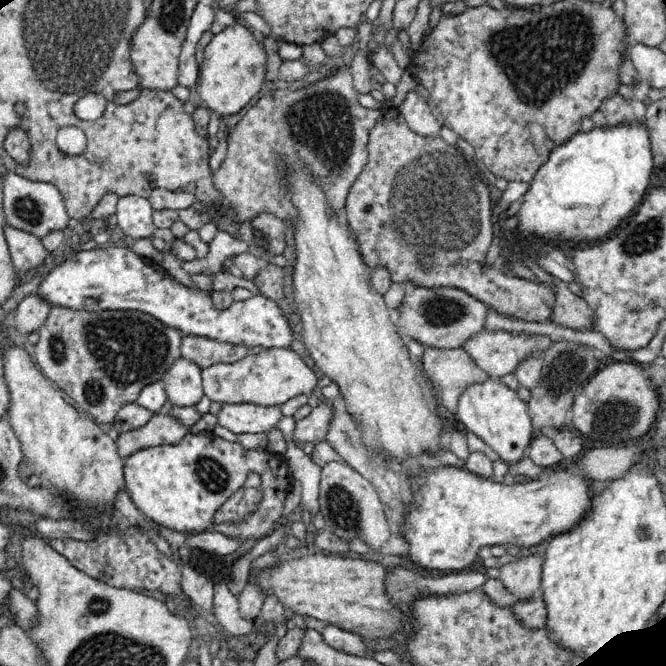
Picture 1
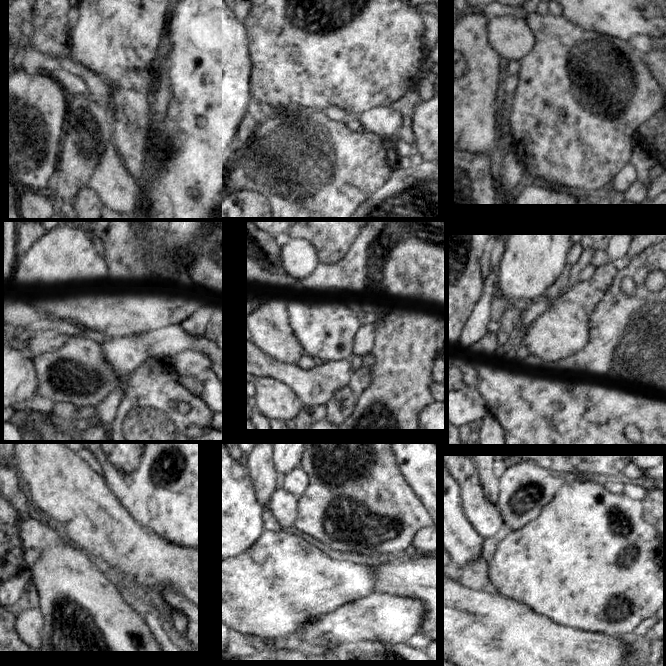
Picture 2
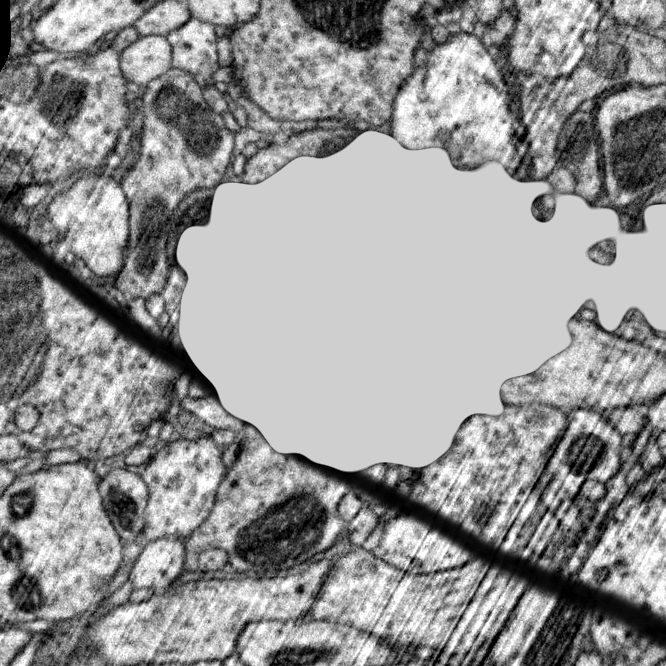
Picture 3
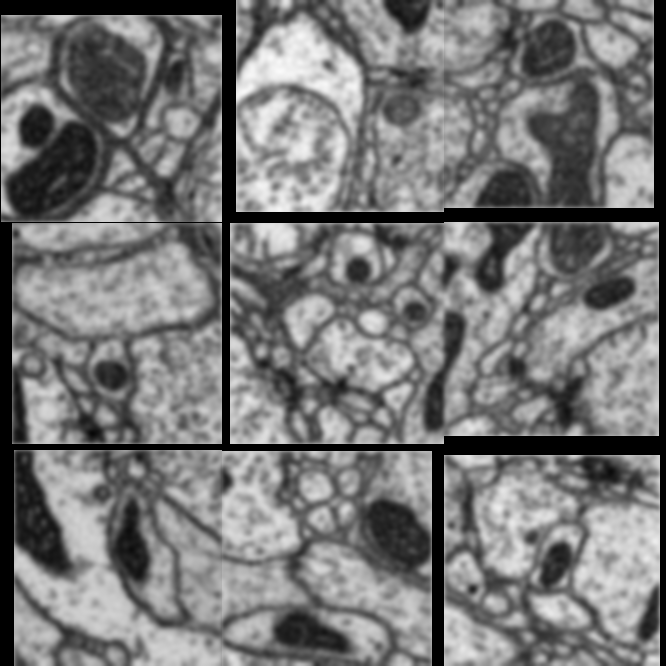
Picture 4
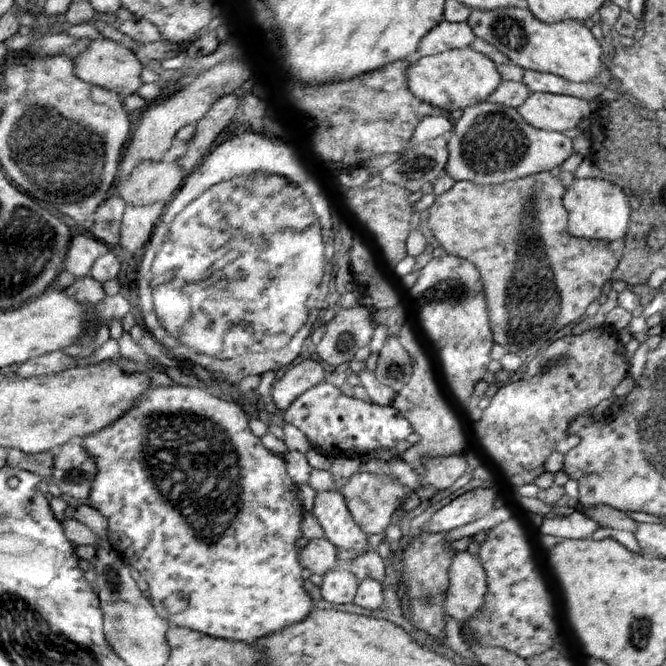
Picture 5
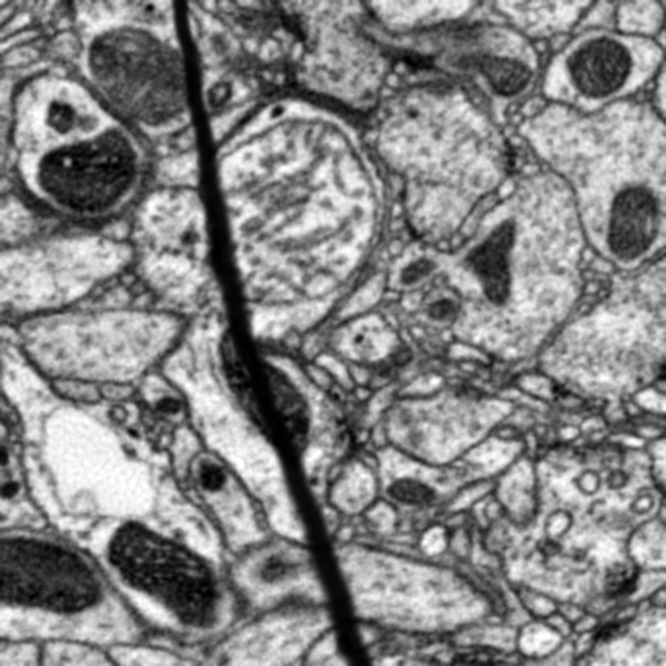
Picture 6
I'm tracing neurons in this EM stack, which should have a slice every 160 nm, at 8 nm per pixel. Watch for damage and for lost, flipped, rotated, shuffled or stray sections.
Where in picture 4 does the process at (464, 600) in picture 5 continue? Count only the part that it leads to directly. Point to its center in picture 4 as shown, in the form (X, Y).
(461, 574)

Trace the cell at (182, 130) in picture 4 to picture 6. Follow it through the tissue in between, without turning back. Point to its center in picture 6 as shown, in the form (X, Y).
(225, 67)

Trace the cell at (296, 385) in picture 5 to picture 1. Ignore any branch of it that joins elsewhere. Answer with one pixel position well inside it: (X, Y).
(273, 377)

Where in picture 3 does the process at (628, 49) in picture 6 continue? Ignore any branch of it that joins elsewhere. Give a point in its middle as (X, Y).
(194, 44)

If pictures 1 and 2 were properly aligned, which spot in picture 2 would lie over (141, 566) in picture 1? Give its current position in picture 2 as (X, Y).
(155, 582)

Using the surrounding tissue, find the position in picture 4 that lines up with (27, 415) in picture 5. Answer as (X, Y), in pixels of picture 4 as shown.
(49, 305)

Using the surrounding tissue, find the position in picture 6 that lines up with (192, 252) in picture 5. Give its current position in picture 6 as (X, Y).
(240, 189)

